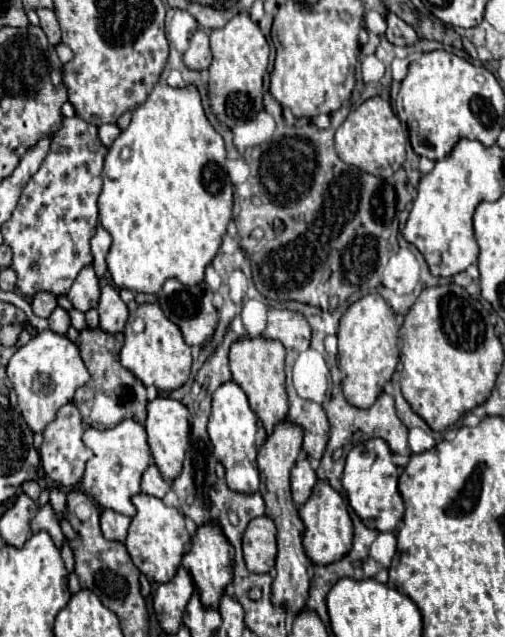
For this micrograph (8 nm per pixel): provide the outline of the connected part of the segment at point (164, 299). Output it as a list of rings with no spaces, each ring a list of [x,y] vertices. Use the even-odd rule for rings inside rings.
[[[166,280],[164,282],[164,288],[158,296],[158,302],[160,306],[164,306],[164,314],[180,326],[182,334],[184,334],[184,340],[194,346],[194,344],[204,344],[216,330],[216,324],[218,324],[218,312],[212,304],[212,290],[208,288],[206,282],[200,282],[200,284],[194,284],[194,286],[188,286],[188,284],[180,284],[178,280]]]

